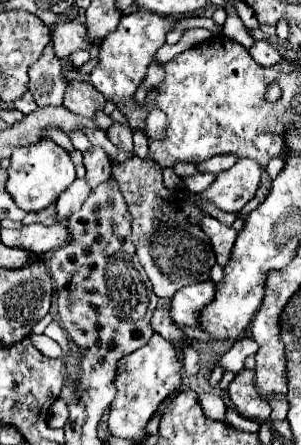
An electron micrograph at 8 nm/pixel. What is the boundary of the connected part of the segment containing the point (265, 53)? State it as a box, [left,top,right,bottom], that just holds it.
[250,41,282,67]

